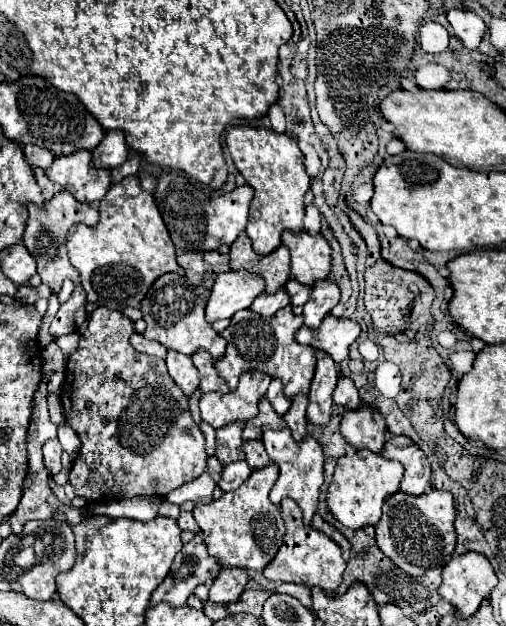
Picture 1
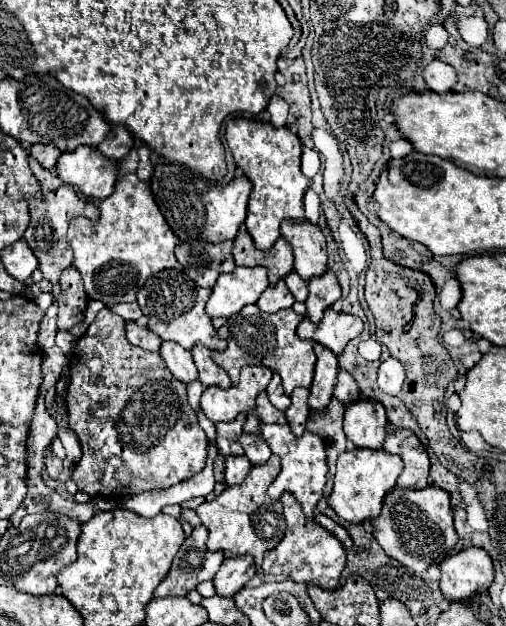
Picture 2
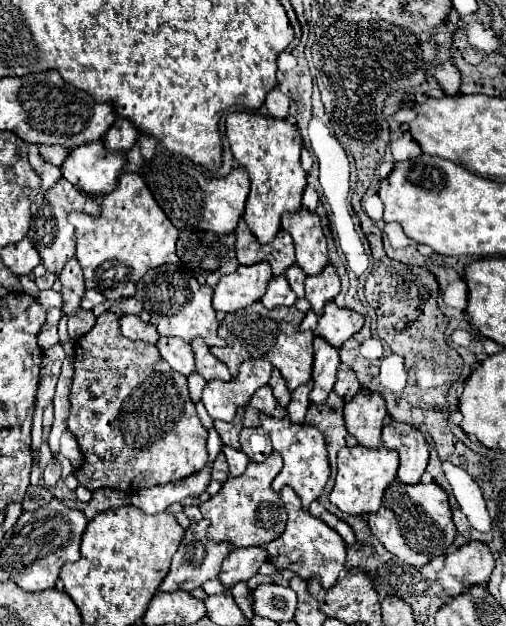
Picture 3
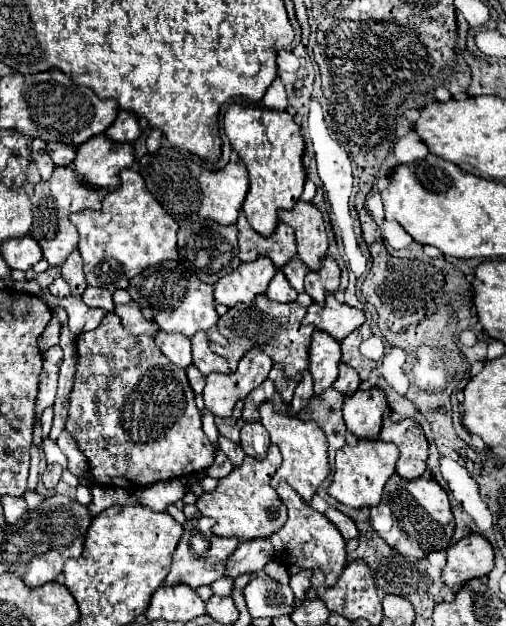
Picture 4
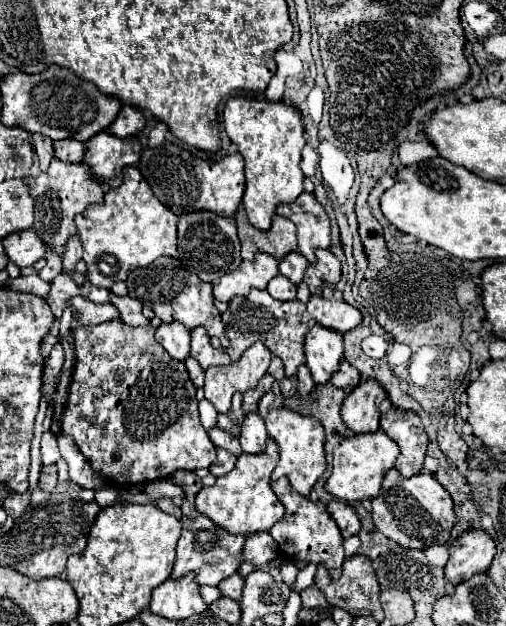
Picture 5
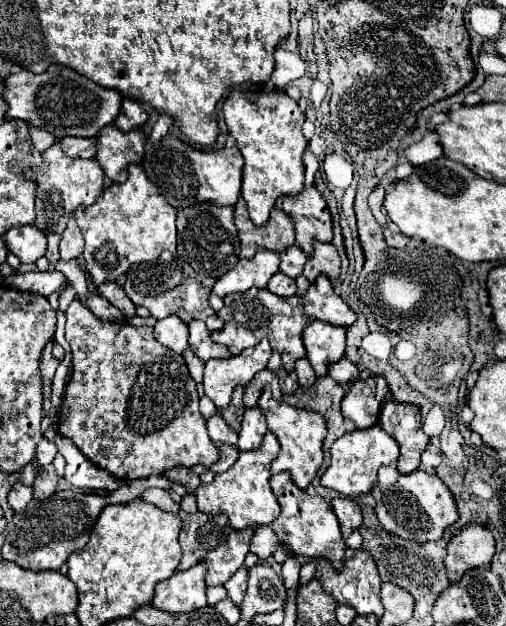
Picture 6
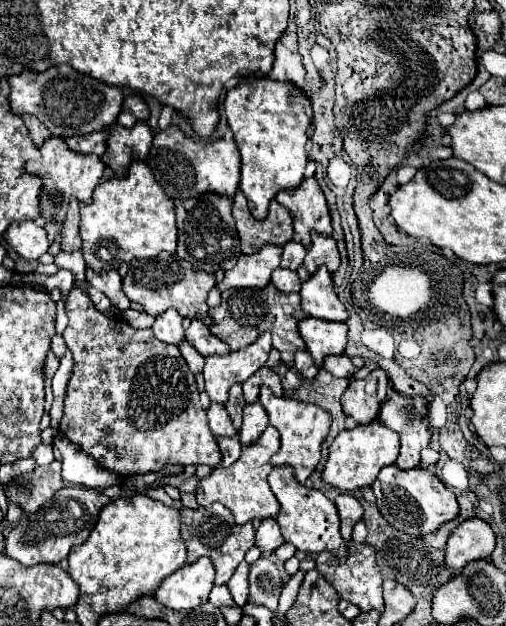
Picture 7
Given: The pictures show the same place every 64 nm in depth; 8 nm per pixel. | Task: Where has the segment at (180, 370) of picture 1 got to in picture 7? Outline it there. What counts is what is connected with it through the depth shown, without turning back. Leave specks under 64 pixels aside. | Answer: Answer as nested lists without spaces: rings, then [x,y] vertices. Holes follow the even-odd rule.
[[[168,310],[160,314],[152,326],[152,332],[158,340],[166,344],[180,344],[184,340],[184,328],[182,328],[182,316],[176,310]]]

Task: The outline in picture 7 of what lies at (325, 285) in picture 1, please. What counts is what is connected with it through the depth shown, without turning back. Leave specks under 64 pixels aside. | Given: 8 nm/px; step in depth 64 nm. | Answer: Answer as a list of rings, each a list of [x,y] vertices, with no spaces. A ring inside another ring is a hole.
[[[312,232],[312,246],[304,258],[304,266],[312,274],[320,264],[324,264],[330,272],[336,272],[340,266],[340,256],[332,236],[320,236],[318,232]]]

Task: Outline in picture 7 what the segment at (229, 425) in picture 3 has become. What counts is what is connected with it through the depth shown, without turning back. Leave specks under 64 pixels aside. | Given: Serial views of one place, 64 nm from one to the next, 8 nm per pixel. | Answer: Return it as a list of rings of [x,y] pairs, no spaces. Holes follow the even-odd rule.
[[[234,384],[230,388],[230,398],[228,398],[228,402],[224,406],[226,406],[226,410],[228,410],[230,418],[232,418],[234,428],[240,430],[240,426],[242,426],[242,408],[244,408],[244,398],[242,398],[242,386],[240,384]]]

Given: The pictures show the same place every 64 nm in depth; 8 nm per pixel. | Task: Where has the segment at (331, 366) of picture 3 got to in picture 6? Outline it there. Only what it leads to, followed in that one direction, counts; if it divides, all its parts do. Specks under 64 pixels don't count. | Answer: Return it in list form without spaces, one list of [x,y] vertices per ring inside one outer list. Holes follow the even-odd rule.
[[[320,320],[310,322],[304,328],[304,346],[306,356],[316,372],[316,376],[324,376],[330,362],[336,362],[344,356],[346,346],[346,328],[336,328],[332,324],[324,324]]]

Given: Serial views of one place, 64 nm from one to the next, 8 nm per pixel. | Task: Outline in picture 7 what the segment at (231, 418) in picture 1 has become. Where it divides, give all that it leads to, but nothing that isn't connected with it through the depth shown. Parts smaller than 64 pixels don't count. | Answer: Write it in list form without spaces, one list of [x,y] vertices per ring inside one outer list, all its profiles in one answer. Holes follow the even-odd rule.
[[[264,332],[248,348],[240,348],[224,356],[208,356],[204,364],[204,380],[210,400],[224,404],[228,400],[228,388],[236,382],[248,380],[258,368],[262,368],[270,350],[272,338]]]

